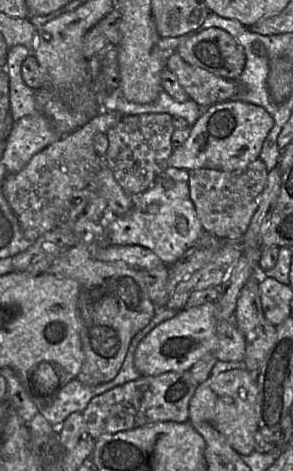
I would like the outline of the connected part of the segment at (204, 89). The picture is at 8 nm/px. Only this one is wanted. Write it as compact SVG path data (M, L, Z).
M167 52L166 68L175 74L179 84L200 107L225 102L236 97L236 80L225 79L187 63L177 52Z

